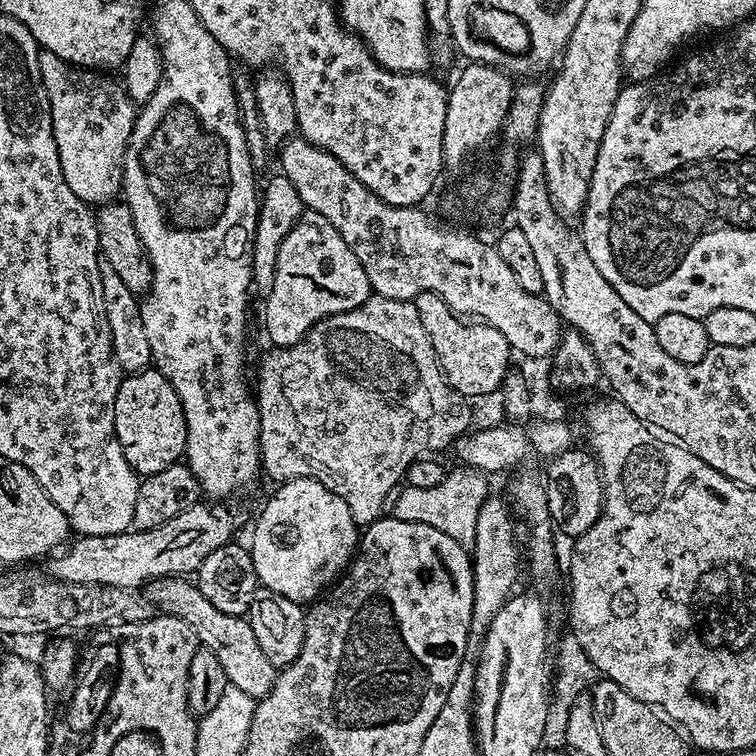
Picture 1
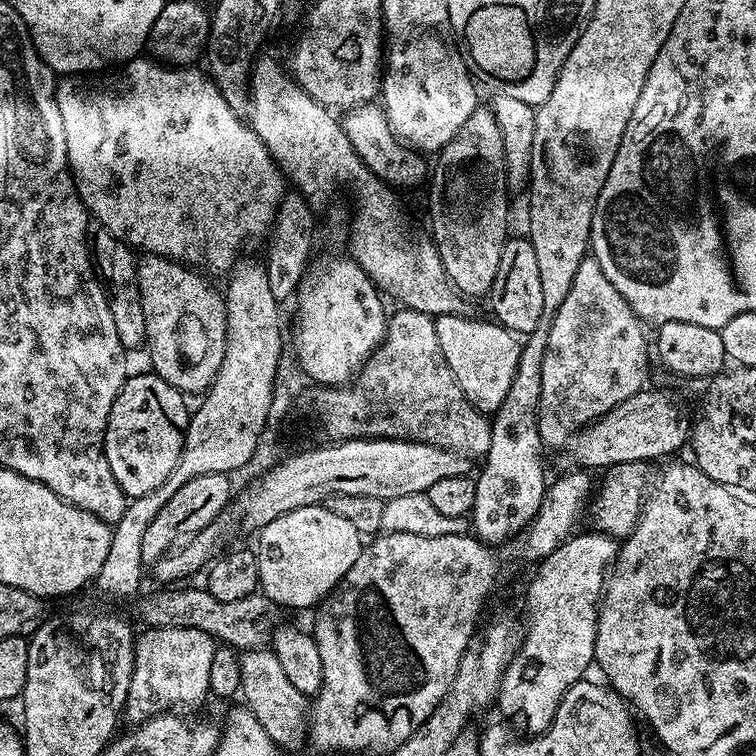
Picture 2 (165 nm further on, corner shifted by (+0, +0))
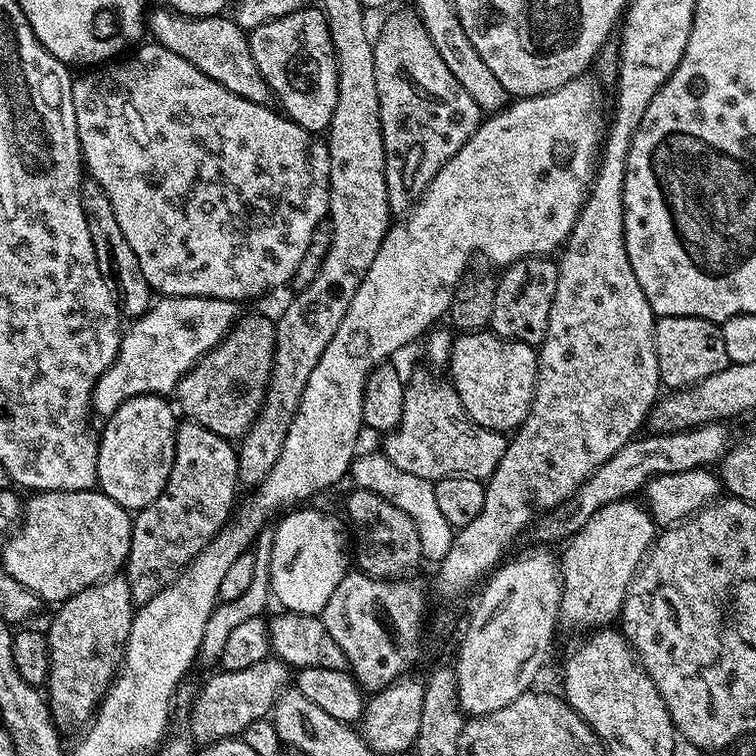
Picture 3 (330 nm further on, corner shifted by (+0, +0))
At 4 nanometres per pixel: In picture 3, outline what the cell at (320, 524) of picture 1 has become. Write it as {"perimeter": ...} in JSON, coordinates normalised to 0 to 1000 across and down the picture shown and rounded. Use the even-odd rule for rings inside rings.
{"perimeter":[[[413,669],[377,676],[370,694],[364,694],[357,770],[364,798],[370,798],[372,806],[423,815],[437,796],[437,786],[447,780],[447,770],[463,755],[463,714],[454,692],[450,694],[434,677],[407,671]]]}

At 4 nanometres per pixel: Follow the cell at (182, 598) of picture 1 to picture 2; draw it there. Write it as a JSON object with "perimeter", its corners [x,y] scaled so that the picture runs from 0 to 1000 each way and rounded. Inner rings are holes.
{"perimeter":[[[353,856],[331,857],[319,866],[320,876],[320,902],[317,903],[317,915],[323,921],[321,930],[333,940],[336,950],[341,950],[341,955],[347,955],[352,971],[357,971],[357,976],[362,983],[369,984],[378,992],[392,989],[397,983],[403,983],[405,970],[407,967],[409,954],[405,948],[410,942],[409,927],[390,910],[378,897],[378,890],[373,886],[373,881],[368,877],[368,870]]]}

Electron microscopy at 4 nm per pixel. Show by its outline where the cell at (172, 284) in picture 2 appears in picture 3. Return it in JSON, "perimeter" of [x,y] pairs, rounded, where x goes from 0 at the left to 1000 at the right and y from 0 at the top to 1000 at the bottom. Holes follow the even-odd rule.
{"perimeter":[[[319,417],[302,438],[302,446],[288,459],[279,460],[235,505],[230,529],[237,544],[242,549],[245,545],[253,560],[272,563],[272,569],[303,585],[316,583],[349,536],[354,507],[360,504],[364,462],[361,419]]]}

